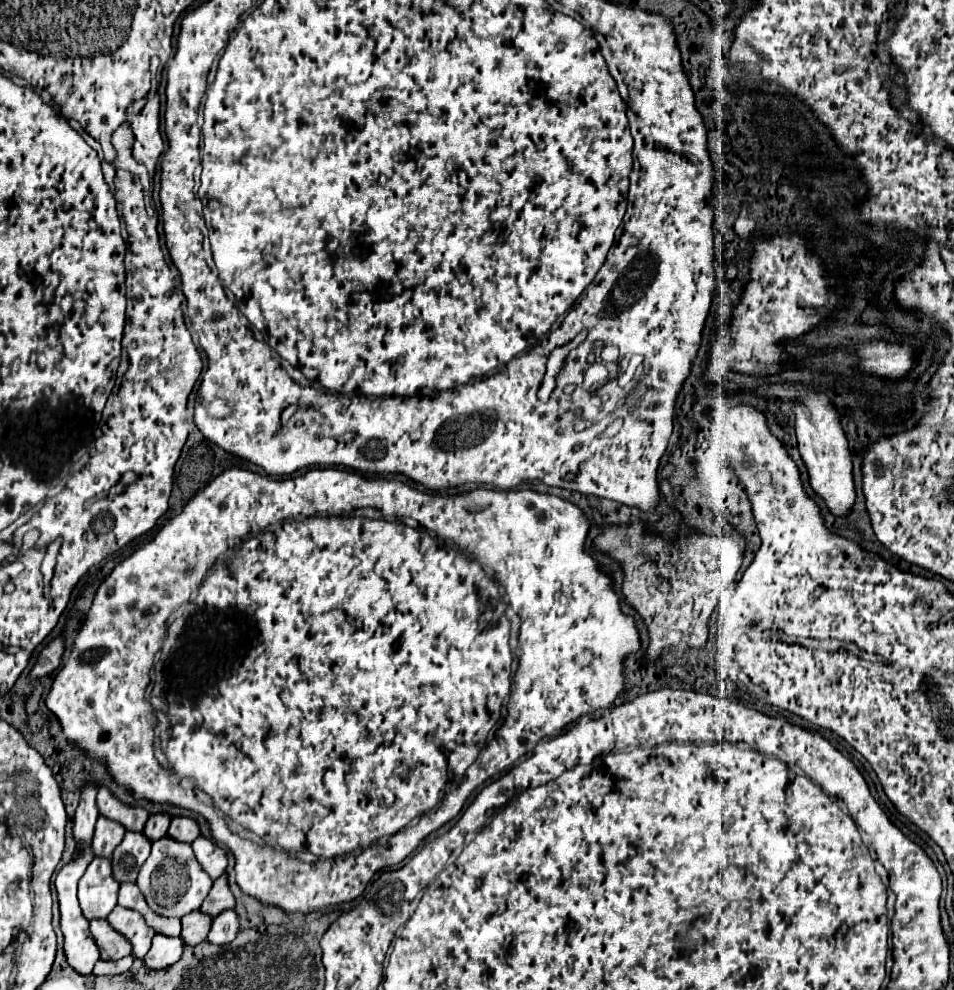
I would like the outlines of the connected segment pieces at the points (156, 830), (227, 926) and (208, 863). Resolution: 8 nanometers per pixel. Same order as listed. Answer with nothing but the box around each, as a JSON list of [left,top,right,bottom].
[[145,812,171,840],[209,910,239,944],[191,836,227,880]]

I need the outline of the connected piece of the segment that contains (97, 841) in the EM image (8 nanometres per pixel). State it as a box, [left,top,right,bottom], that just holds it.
[93,816,125,856]

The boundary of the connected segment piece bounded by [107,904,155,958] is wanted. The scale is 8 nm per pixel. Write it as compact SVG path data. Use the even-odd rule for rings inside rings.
M117 904L115 910L107 916L107 920L117 932L121 932L133 942L135 958L143 958L147 954L155 932L151 930L151 926L147 926L147 922L143 922L141 914L135 914L135 910L123 910L123 906Z

